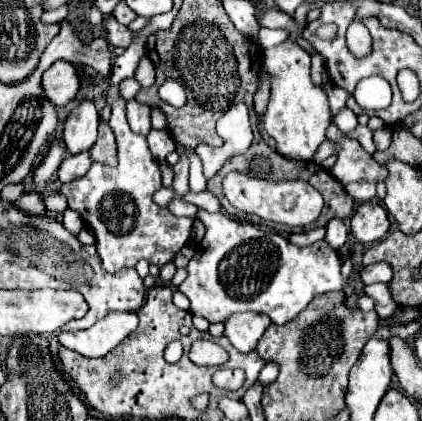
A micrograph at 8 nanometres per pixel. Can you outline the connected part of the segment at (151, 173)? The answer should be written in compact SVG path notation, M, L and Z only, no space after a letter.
M119 95L115 99L115 103L111 105L113 111L111 111L111 119L109 119L109 125L113 127L115 137L117 137L117 165L109 167L109 165L103 165L103 163L93 163L85 177L63 185L61 191L59 191L61 195L67 197L69 209L77 211L81 215L81 219L85 221L85 225L93 229L97 253L103 259L103 267L109 273L115 273L121 267L135 267L137 261L141 261L141 259L147 259L149 263L159 265L159 267L169 263L187 245L187 241L191 239L191 225L193 225L193 219L175 217L169 209L161 209L151 201L153 193L157 189L161 189L159 165L149 153L145 137L131 131L127 119L125 119L125 103L127 101Z

